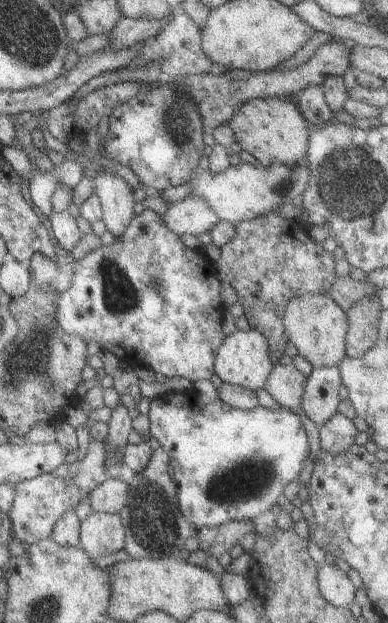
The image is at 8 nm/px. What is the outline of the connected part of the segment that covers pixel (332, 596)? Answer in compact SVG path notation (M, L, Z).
M325 562L317 564L315 574L322 598L335 607L347 607L353 602L354 588L344 571Z

